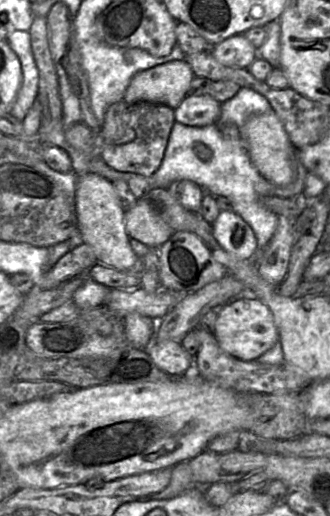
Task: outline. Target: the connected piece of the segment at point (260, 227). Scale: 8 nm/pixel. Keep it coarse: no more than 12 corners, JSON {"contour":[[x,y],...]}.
{"contour":[[175,121],[150,190],[186,179],[227,198],[258,249],[275,233],[272,196],[301,195],[307,170],[277,186],[241,137]]}

